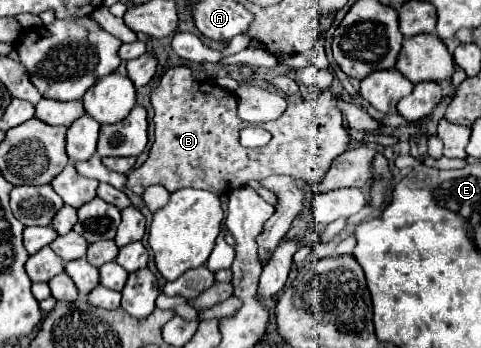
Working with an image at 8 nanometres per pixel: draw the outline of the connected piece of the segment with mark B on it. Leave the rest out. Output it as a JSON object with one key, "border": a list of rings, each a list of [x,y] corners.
{"border":[[[175,66],[169,68],[163,76],[159,86],[151,94],[151,104],[155,110],[155,142],[149,150],[149,158],[139,168],[131,170],[127,174],[127,188],[135,194],[143,194],[143,190],[151,184],[161,184],[169,192],[175,192],[179,188],[203,188],[211,190],[215,194],[229,194],[231,190],[237,190],[245,186],[249,180],[263,180],[273,174],[289,174],[295,176],[307,184],[315,184],[323,178],[323,174],[329,170],[335,156],[347,150],[349,144],[349,130],[343,126],[343,114],[339,114],[339,108],[335,106],[339,98],[331,92],[317,94],[309,92],[303,102],[289,104],[283,116],[275,122],[267,122],[261,128],[269,130],[273,134],[271,142],[263,148],[245,148],[239,144],[239,132],[247,126],[237,116],[237,100],[229,90],[223,90],[211,82],[195,82],[193,72],[187,66]]]}

